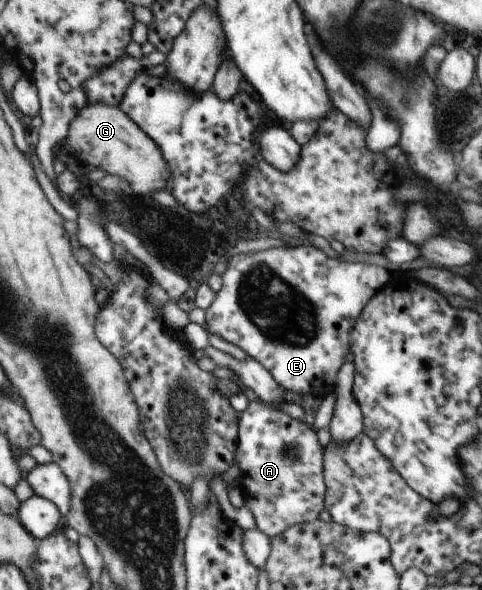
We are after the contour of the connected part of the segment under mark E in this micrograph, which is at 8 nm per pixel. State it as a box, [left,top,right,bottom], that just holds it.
[204,243,389,398]

